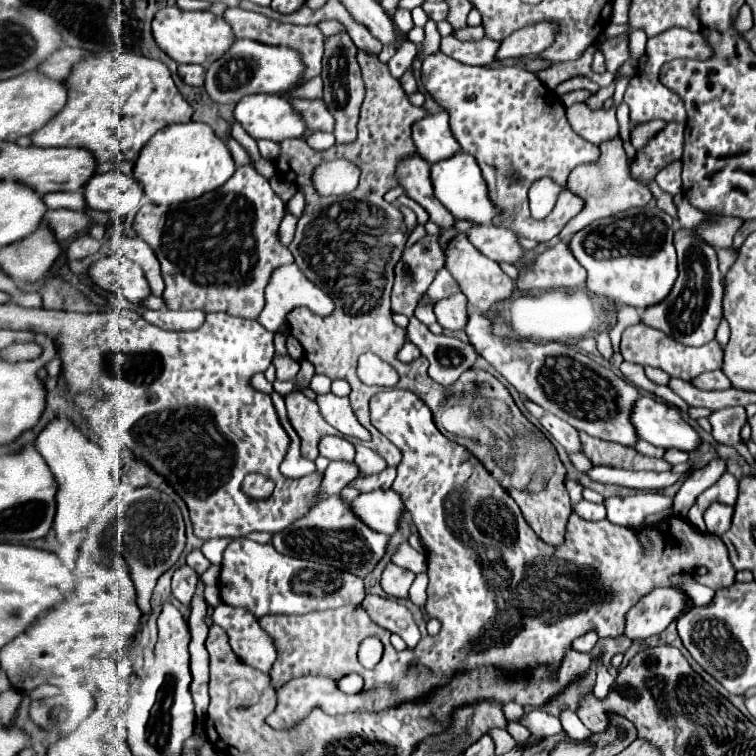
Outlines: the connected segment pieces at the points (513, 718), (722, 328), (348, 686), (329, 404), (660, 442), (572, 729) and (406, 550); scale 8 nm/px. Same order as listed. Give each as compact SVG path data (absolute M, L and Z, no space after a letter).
M508 702L504 706L504 716L506 716L508 722L518 722L524 716L524 708L520 704L516 704L516 702Z
M722 318L718 330L716 332L715 339L718 341L722 349L725 349L730 338L730 328L725 318Z
M348 674L348 676L342 676L342 678L338 680L338 686L340 686L340 690L346 692L346 694L358 694L358 692L362 690L364 682L362 682L362 678L356 676L356 674Z
M324 394L318 396L316 402L320 406L320 414L324 416L324 420L330 426L334 426L338 432L342 432L344 436L368 440L368 434L362 434L362 426L354 416L348 398L340 398L336 394Z
M642 396L632 410L632 424L638 436L664 450L676 448L682 452L694 452L700 446L700 434L682 416L676 406L666 406L666 402Z
M564 710L560 714L560 722L562 722L562 728L566 732L566 738L572 742L586 742L592 736L592 732L582 724L580 718L572 718L572 714L574 712L570 712L570 710Z
M408 542L402 544L402 546L396 550L396 554L392 556L392 562L398 564L400 568L406 568L406 570L414 572L414 574L422 574L422 572L426 572L426 568L428 568L426 554L414 550Z

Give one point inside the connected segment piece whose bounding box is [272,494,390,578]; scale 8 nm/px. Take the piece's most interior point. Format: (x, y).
(331, 533)

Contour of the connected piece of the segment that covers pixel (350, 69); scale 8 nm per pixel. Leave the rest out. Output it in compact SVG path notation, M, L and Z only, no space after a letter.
M348 34L330 36L324 42L324 58L322 58L322 80L324 80L324 102L328 110L336 118L336 142L348 144L356 140L356 124L360 118L360 104L364 100L364 80L360 74L360 66L356 62L356 46Z

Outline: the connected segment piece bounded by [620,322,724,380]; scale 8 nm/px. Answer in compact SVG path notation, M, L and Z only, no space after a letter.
M638 322L634 326L628 326L622 332L620 352L622 352L624 360L628 360L628 362L634 362L634 364L640 364L640 366L656 366L656 368L662 368L664 372L668 372L670 376L676 376L676 378L682 378L682 380L692 380L706 370L720 368L722 358L724 358L724 352L720 350L720 346L714 340L710 344L700 346L700 348L694 348L694 346L688 348L688 346L676 342L676 339L672 336L666 336L664 332L660 332L656 328L648 328L642 322Z

